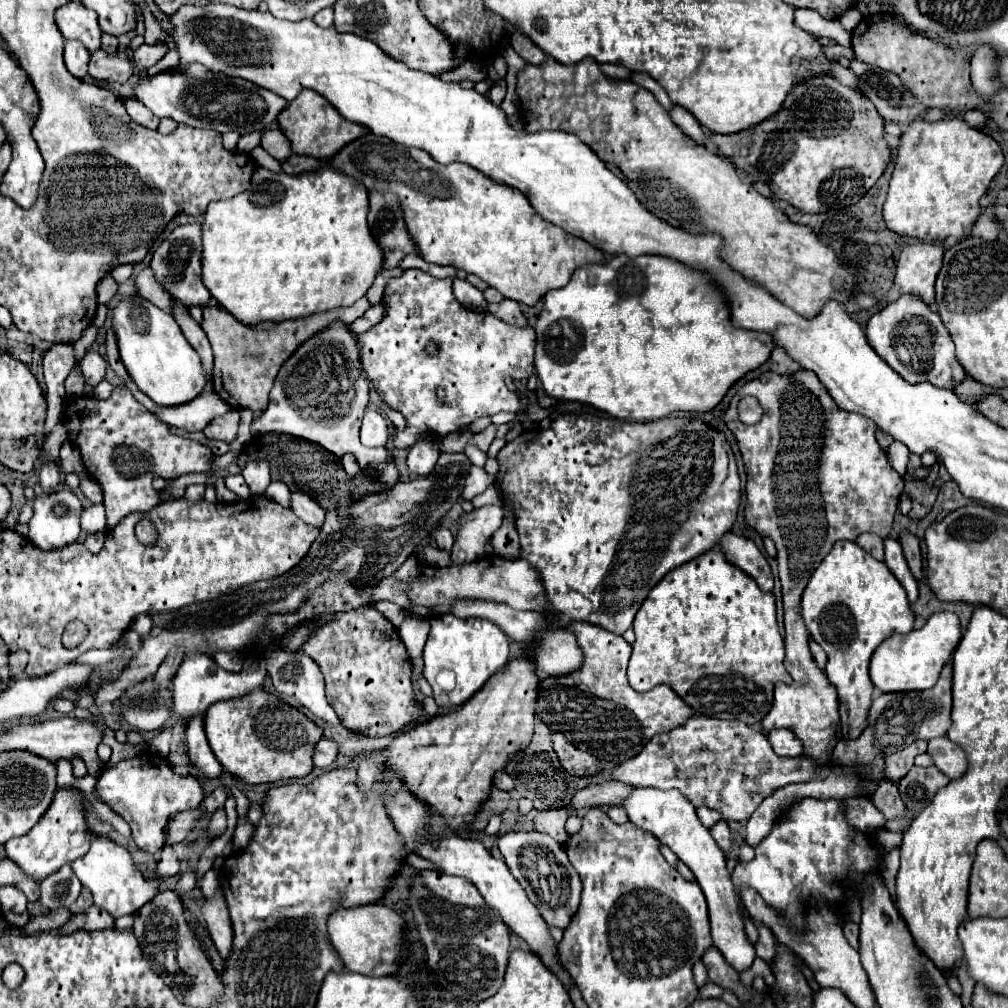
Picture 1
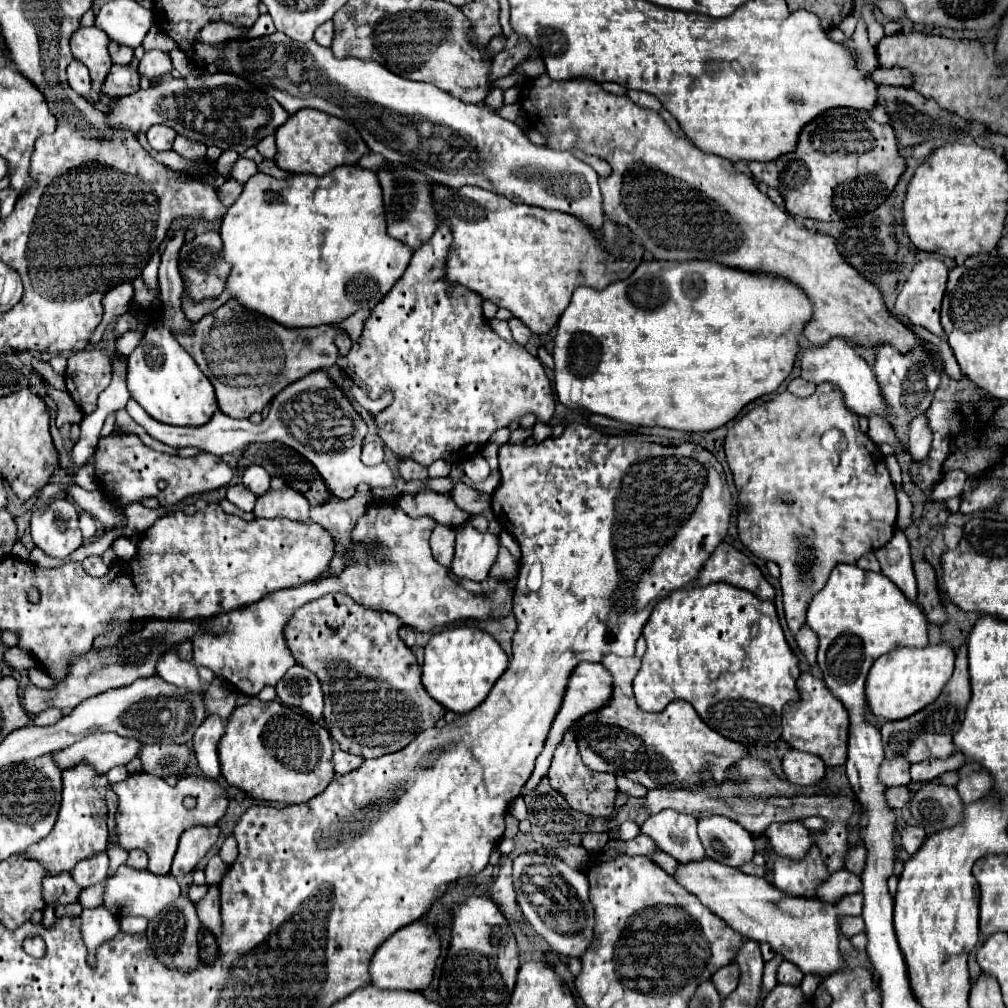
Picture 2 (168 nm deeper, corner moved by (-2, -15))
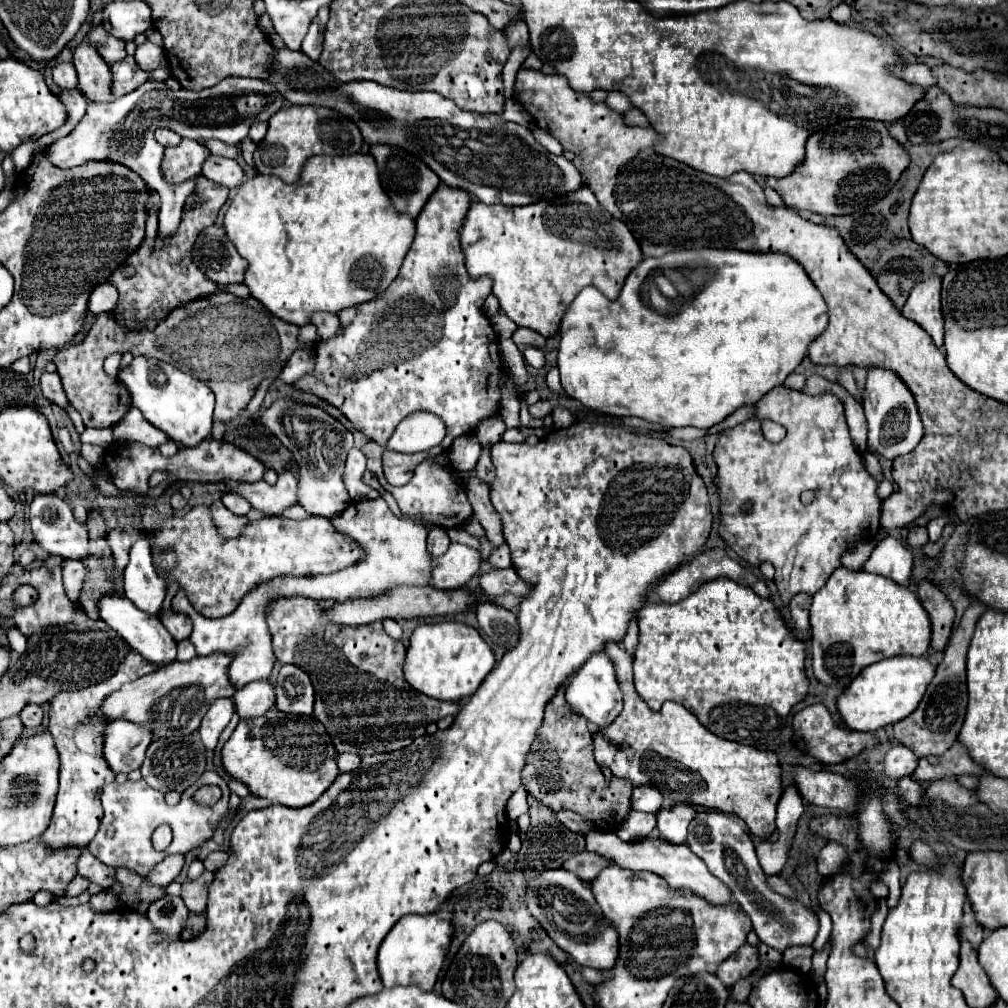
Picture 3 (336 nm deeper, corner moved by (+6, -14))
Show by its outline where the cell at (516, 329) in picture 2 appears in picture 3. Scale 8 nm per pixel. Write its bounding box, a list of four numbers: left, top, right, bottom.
[512,328,546,348]

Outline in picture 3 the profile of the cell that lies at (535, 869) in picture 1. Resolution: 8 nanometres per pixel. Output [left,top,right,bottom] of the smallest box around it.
[526,868,618,970]

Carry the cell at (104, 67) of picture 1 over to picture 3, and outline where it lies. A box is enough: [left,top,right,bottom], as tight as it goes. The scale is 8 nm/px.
[110,56,148,98]

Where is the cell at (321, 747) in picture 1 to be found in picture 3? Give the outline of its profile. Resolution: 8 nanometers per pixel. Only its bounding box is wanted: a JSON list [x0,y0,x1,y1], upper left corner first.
[336,754,360,772]

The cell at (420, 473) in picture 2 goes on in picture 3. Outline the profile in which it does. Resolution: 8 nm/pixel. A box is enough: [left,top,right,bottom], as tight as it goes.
[362,442,472,528]

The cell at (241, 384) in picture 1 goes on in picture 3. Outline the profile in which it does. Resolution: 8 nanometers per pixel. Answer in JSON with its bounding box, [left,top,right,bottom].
[54,292,314,428]

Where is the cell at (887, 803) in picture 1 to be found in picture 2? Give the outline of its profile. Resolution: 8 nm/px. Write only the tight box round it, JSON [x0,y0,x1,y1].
[900,827,926,855]

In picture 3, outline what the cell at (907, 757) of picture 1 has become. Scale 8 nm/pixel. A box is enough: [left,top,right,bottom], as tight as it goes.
[912,742,984,782]

